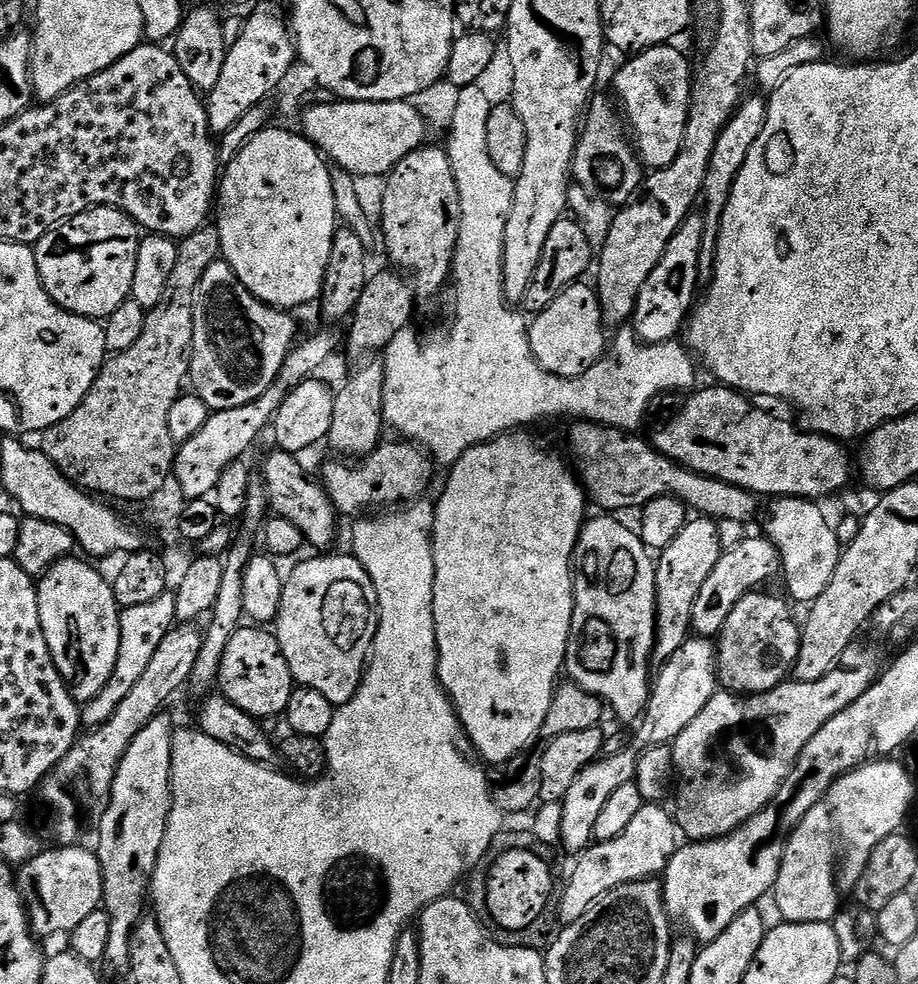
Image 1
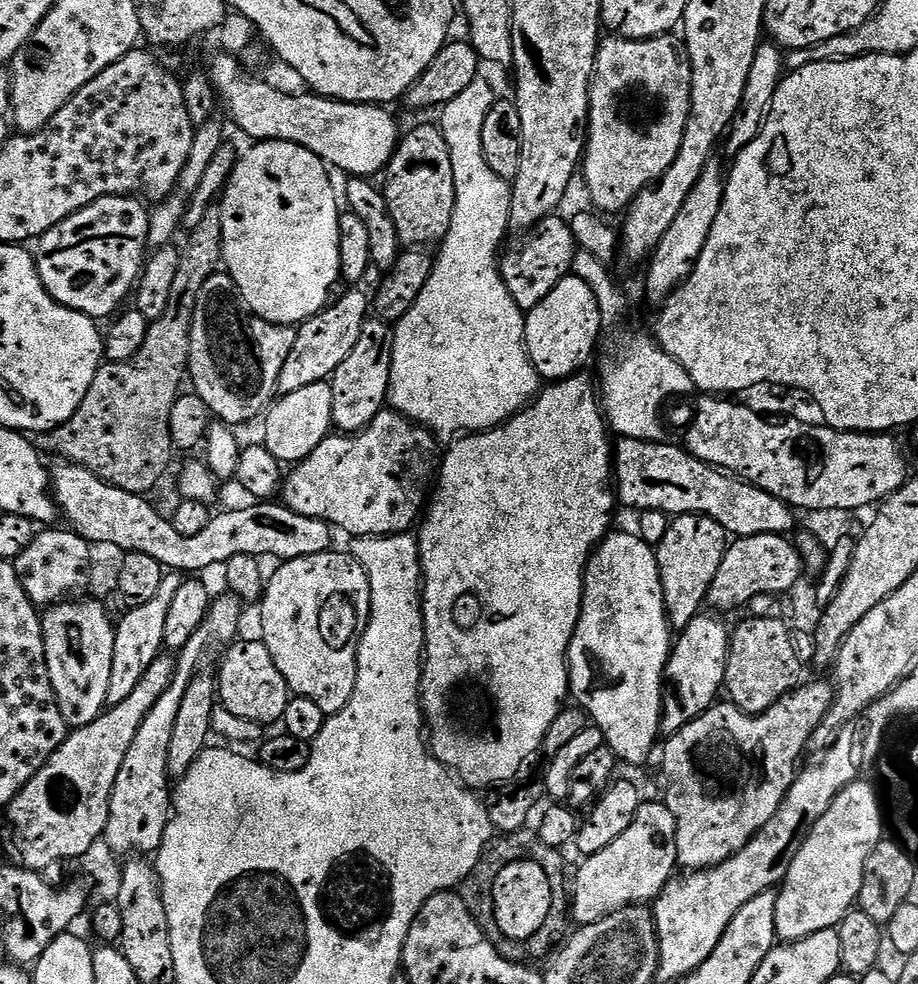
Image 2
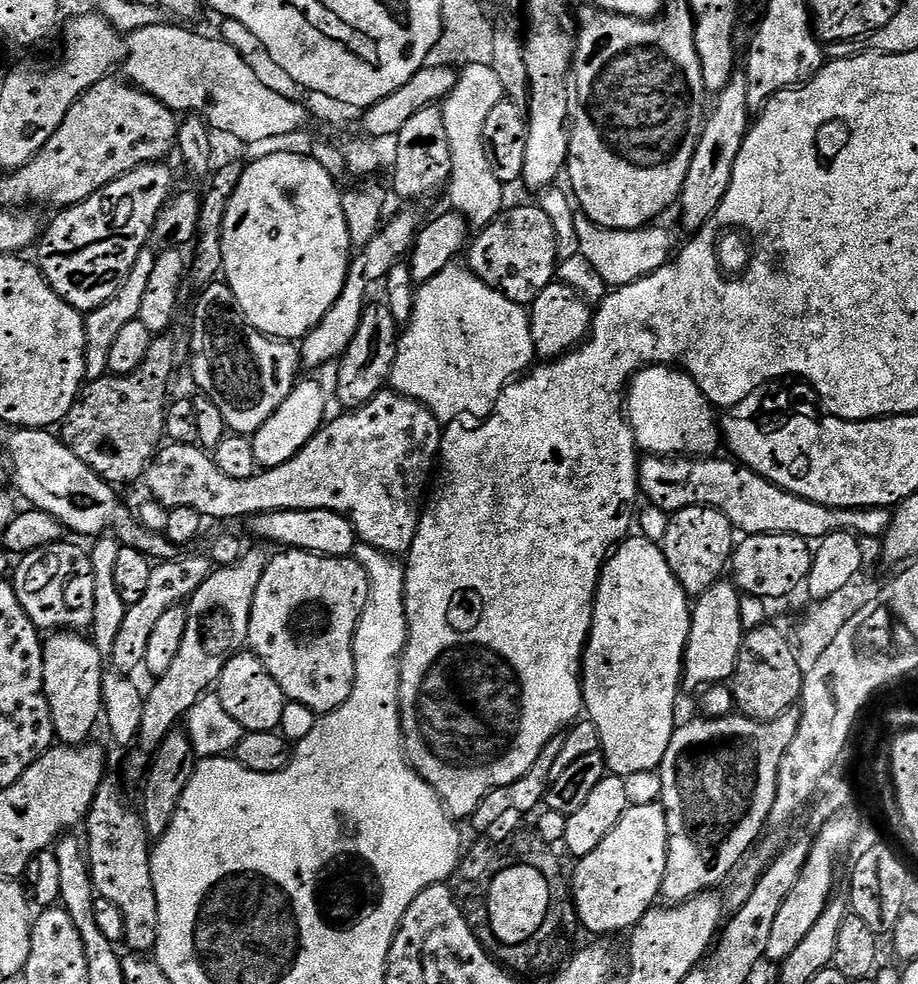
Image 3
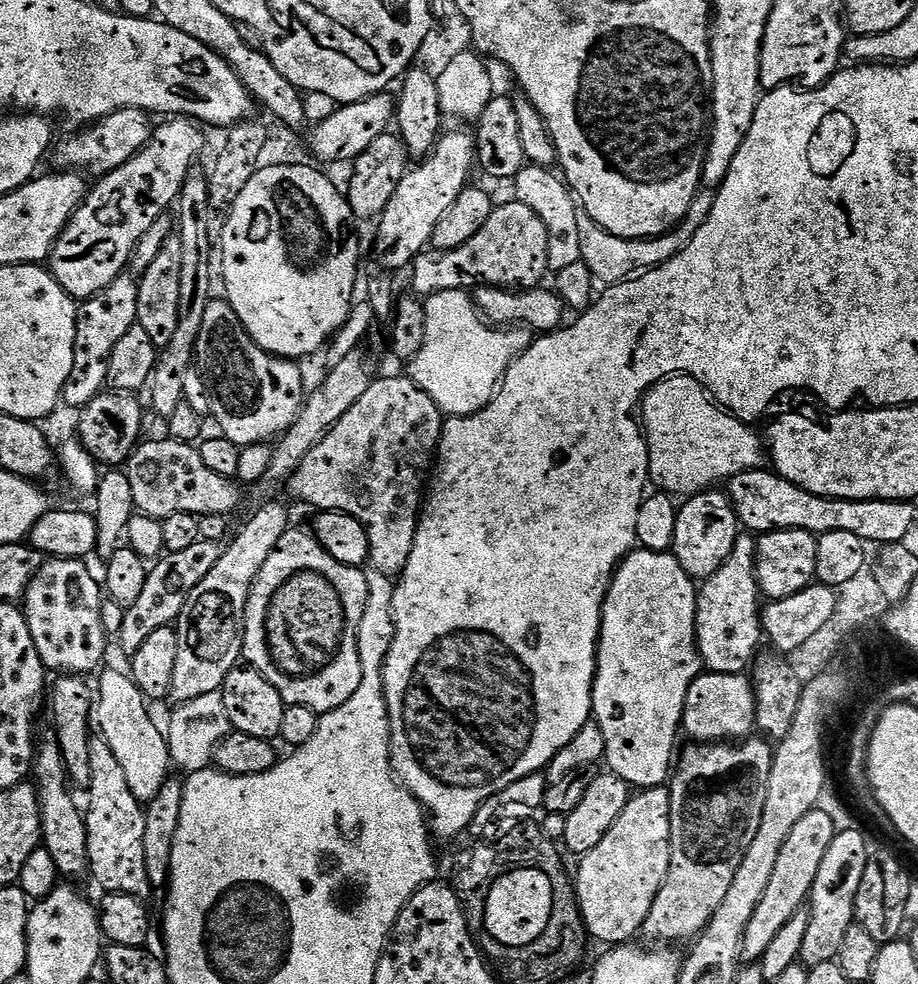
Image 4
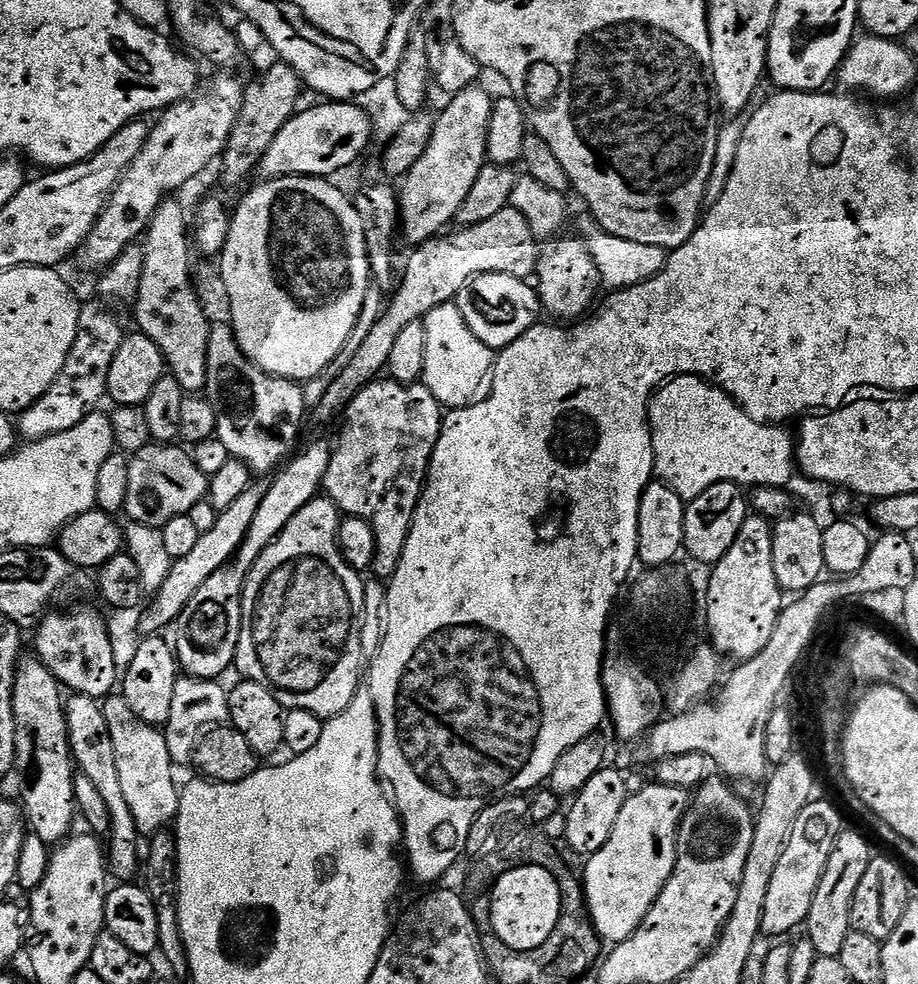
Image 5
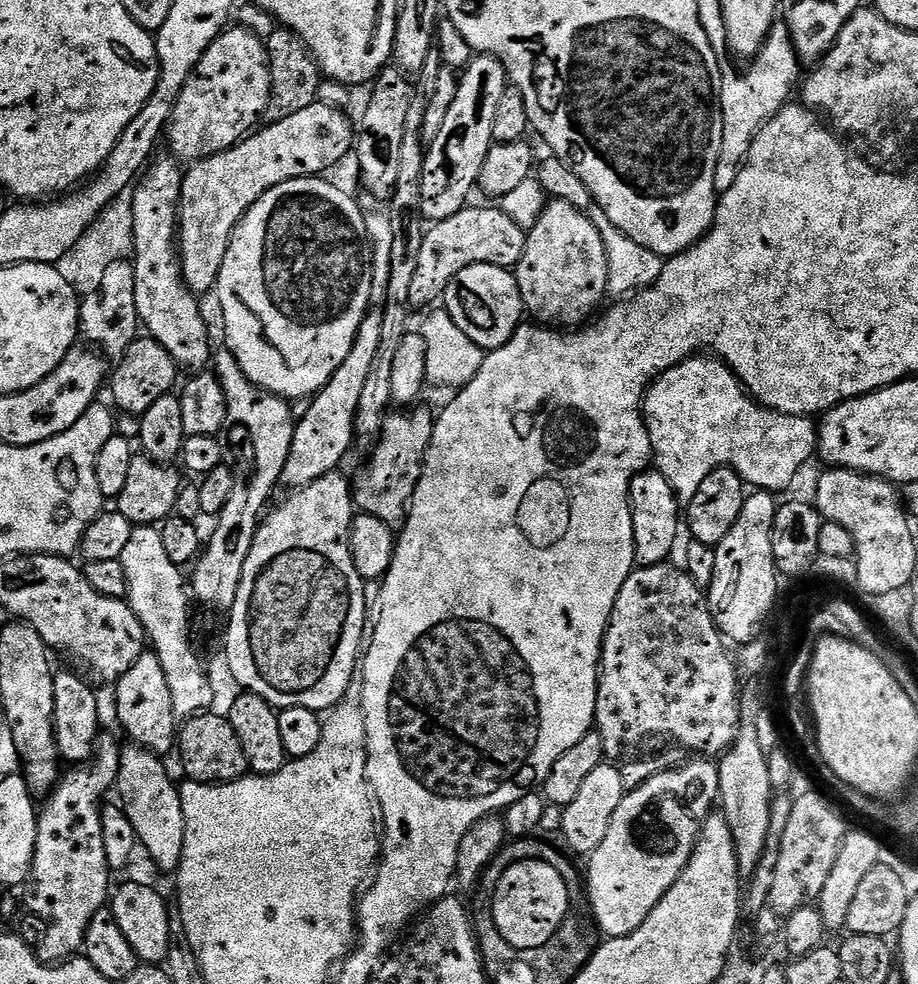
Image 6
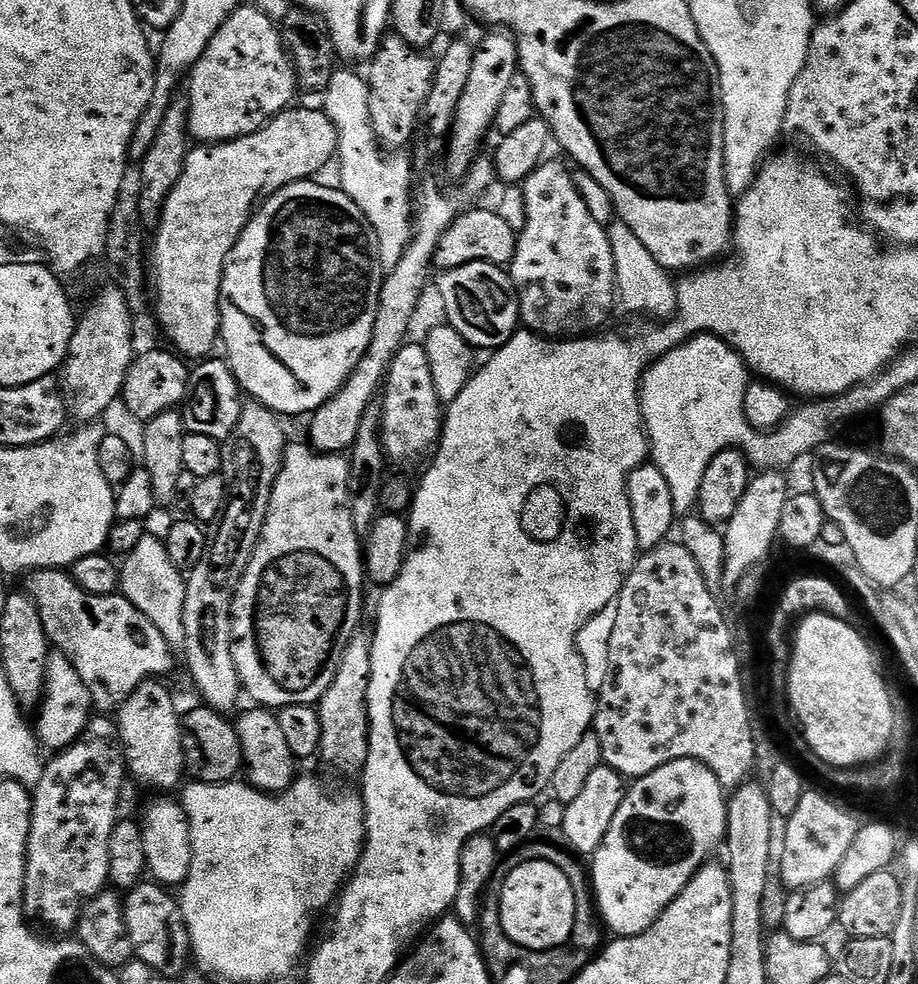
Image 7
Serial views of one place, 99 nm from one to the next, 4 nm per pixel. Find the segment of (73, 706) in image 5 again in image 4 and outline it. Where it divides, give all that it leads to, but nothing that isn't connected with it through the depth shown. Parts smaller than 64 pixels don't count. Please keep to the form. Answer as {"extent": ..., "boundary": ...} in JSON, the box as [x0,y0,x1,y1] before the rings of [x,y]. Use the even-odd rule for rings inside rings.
{"extent":[83,738,154,898],"boundary":[[[103,738],[90,742],[90,786],[86,789],[88,808],[83,809],[88,843],[90,876],[105,893],[117,892],[148,898],[154,892],[142,858],[142,838],[146,834],[145,805],[134,796],[126,782],[117,755]]]}

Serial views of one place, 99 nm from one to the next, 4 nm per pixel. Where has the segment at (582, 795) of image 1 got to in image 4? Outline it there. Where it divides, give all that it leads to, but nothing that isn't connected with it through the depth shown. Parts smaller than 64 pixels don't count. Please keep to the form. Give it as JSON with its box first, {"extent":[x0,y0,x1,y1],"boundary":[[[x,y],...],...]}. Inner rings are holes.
{"extent":[696,534,762,675],"boundary":[[[752,534],[737,536],[730,558],[699,585],[696,593],[696,643],[701,663],[708,672],[741,675],[755,659],[756,648],[762,642],[762,593],[756,581],[756,542],[757,537]]]}

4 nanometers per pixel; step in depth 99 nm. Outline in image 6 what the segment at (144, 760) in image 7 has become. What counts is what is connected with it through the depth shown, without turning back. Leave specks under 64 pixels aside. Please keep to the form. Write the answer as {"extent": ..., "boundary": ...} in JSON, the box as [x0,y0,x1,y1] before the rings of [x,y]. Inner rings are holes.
{"extent":[115,650,178,754],"boundary":[[[145,650],[122,674],[120,680],[115,681],[116,688],[116,716],[124,727],[128,740],[133,745],[140,745],[151,753],[165,754],[177,747],[178,721],[174,714],[174,698],[170,694],[170,684],[166,682],[162,663],[152,650]]]}

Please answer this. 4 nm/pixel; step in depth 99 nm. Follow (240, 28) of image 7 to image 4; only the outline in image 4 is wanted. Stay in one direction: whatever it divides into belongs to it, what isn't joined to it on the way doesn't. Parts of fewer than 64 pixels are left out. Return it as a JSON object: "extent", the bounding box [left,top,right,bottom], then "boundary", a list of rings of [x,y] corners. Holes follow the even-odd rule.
{"extent":[50,118,205,302],"boundary":[[[172,118],[155,129],[152,134],[152,143],[148,144],[130,162],[118,166],[118,170],[101,175],[100,180],[84,197],[80,205],[70,218],[70,222],[62,230],[62,234],[52,247],[50,257],[50,271],[73,300],[79,302],[89,300],[98,294],[110,282],[114,282],[129,267],[134,246],[138,246],[138,238],[150,230],[154,218],[165,215],[177,203],[183,184],[186,182],[188,171],[200,159],[200,151],[205,151],[205,133],[201,125],[191,118]]]}

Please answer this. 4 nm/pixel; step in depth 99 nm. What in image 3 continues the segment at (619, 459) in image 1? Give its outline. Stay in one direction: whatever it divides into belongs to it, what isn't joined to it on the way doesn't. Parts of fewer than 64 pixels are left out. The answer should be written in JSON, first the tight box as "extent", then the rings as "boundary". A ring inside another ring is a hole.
{"extent":[640,456,892,542],"boundary":[[[649,456],[640,460],[640,492],[649,505],[660,508],[666,513],[681,512],[683,508],[716,508],[732,523],[733,529],[744,536],[761,536],[762,534],[790,534],[800,536],[809,542],[819,542],[832,532],[850,532],[861,536],[885,537],[892,521],[892,512],[887,508],[827,508],[818,502],[810,502],[801,496],[790,494],[774,482],[762,478],[754,470],[735,459],[716,460],[720,458],[689,458],[686,456]]]}

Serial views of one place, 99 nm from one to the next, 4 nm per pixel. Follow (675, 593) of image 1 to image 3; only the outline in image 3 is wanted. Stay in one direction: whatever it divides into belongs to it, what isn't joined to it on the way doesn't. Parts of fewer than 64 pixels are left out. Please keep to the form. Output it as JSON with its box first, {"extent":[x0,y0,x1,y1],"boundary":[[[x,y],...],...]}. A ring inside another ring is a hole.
{"extent":[662,508,734,597],"boundary":[[[683,508],[681,512],[669,515],[666,538],[662,541],[664,557],[670,562],[670,570],[674,570],[674,578],[678,578],[689,597],[702,595],[725,575],[734,551],[732,536],[732,523],[716,508]]]}

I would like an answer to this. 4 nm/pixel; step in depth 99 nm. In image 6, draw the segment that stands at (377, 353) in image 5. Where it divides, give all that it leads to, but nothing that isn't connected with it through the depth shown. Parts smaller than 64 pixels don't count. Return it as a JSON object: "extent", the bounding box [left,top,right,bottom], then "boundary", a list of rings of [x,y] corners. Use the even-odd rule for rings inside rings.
{"extent":[410,206,526,309],"boundary":[[[465,206],[458,214],[437,220],[425,231],[422,250],[414,282],[410,282],[410,305],[427,309],[441,299],[450,282],[466,266],[489,264],[509,270],[515,269],[526,250],[526,230],[506,214],[500,206],[472,208]]]}

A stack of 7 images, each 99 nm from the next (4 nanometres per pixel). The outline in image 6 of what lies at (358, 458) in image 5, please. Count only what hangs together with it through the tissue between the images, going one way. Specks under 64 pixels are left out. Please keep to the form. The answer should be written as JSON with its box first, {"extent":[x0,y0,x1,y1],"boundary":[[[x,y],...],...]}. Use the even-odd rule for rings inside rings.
{"extent":[354,407,434,530],"boundary":[[[420,407],[389,411],[384,418],[382,434],[376,447],[371,449],[369,456],[372,457],[364,468],[364,477],[354,484],[355,507],[363,515],[382,518],[382,522],[386,522],[394,530],[408,520],[408,507],[412,505],[414,490],[422,478],[424,458],[432,447],[434,416]]]}

